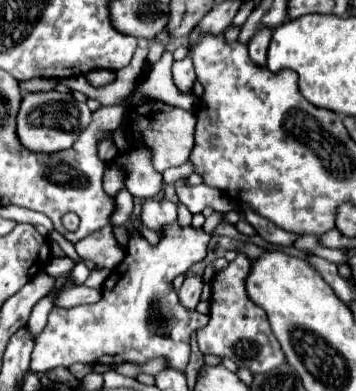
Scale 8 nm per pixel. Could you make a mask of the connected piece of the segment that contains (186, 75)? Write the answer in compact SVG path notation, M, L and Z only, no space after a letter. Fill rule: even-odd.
M189 56L183 58L181 62L173 62L173 82L183 94L193 92L195 80L197 80L197 76L195 76L195 68L193 68L193 62Z

